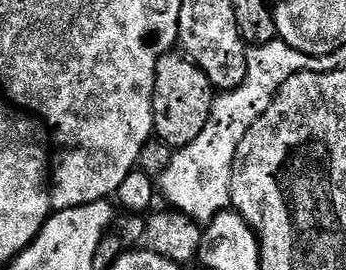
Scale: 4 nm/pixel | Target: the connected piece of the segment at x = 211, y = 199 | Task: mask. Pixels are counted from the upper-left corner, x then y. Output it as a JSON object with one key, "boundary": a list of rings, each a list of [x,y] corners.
{"boundary":[[[276,40],[248,49],[245,80],[232,90],[224,90],[211,105],[209,120],[201,128],[201,136],[193,144],[178,147],[169,160],[169,168],[157,180],[157,190],[167,201],[166,205],[179,210],[195,222],[206,224],[231,206],[231,173],[233,160],[245,132],[257,124],[257,120],[273,104],[279,90],[289,80],[301,72],[319,72],[325,59],[321,56],[306,55],[305,61],[299,59],[297,48]]]}

